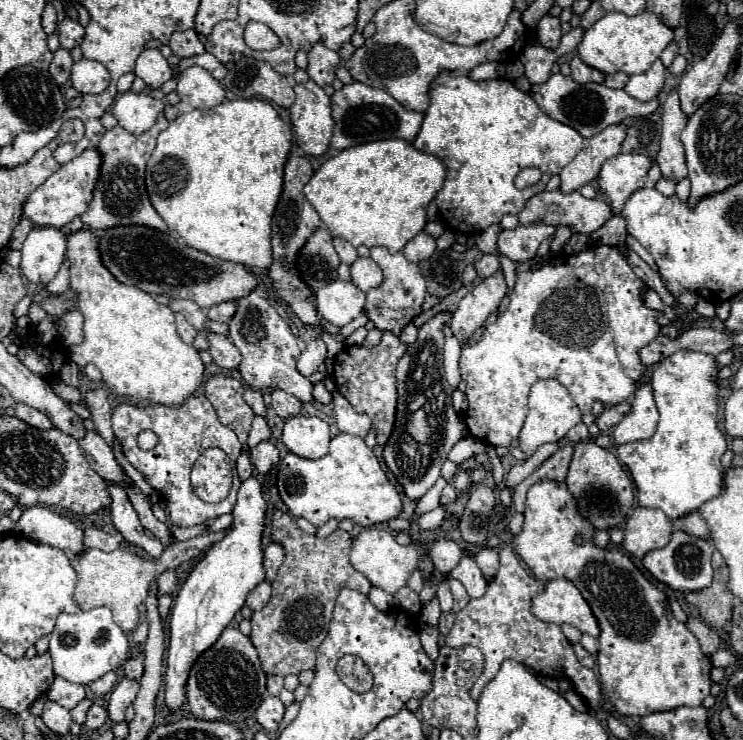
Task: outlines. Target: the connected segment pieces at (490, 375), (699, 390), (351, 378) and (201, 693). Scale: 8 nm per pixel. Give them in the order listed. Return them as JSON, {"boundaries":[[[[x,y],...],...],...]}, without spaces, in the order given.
{"boundaries":[[[[596,244],[580,254],[558,256],[554,262],[546,262],[540,268],[516,274],[516,288],[510,296],[510,306],[504,314],[490,324],[476,344],[464,344],[460,356],[460,374],[466,382],[468,410],[466,426],[470,434],[490,446],[510,446],[522,430],[526,418],[528,392],[534,382],[554,378],[568,388],[582,414],[592,412],[592,404],[600,400],[604,406],[614,406],[628,400],[638,380],[626,376],[618,352],[614,352],[614,340],[610,340],[610,324],[606,324],[606,284],[610,284],[610,268],[622,268],[628,264],[628,248],[610,248]]],[[[678,350],[652,368],[652,390],[660,412],[656,434],[650,440],[618,446],[618,456],[636,482],[638,504],[660,508],[670,520],[676,520],[696,512],[722,490],[720,456],[726,452],[726,438],[718,428],[714,356]]],[[[392,332],[382,334],[382,342],[374,348],[364,346],[344,346],[344,350],[336,356],[334,362],[334,382],[342,396],[354,406],[356,412],[364,412],[372,418],[372,426],[376,430],[376,440],[380,446],[386,444],[396,414],[396,364],[404,356],[406,344],[398,340]]],[[[226,628],[218,642],[208,648],[192,666],[186,682],[190,712],[202,720],[226,720],[232,724],[254,716],[266,694],[266,674],[260,666],[258,652],[248,636],[238,628]]]]}

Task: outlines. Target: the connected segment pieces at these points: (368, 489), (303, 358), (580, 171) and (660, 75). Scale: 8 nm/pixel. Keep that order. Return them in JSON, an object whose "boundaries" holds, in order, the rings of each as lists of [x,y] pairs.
{"boundaries":[[[[350,434],[334,436],[328,454],[318,460],[306,460],[288,452],[280,462],[278,492],[296,518],[306,518],[314,526],[324,526],[330,518],[348,518],[354,524],[368,528],[398,518],[402,512],[402,500],[376,456],[360,436]]],[[[316,338],[312,342],[308,342],[306,350],[300,354],[298,358],[298,370],[304,376],[312,376],[316,372],[316,368],[326,360],[326,344],[322,338]]],[[[622,124],[608,126],[606,130],[590,138],[582,148],[582,152],[568,166],[562,168],[558,190],[574,192],[580,190],[584,184],[590,184],[598,176],[600,166],[608,158],[620,154],[620,146],[624,138],[626,138],[626,128]]],[[[656,60],[646,72],[630,76],[624,90],[632,98],[636,98],[640,102],[648,102],[648,100],[654,100],[660,94],[662,86],[664,86],[664,78],[666,78],[666,68],[660,60]]]]}

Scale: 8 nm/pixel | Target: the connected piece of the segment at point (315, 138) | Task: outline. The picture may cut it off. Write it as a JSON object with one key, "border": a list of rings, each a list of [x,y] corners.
{"border":[[[314,80],[296,84],[294,92],[296,102],[290,108],[290,122],[296,142],[308,156],[322,156],[334,130],[330,98]]]}

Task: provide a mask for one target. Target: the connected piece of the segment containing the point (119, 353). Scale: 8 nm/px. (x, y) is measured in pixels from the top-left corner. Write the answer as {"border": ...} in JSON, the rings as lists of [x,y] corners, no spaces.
{"border":[[[82,228],[66,236],[66,258],[70,262],[70,288],[76,292],[76,308],[84,316],[84,342],[68,348],[70,360],[74,360],[78,366],[86,366],[88,362],[96,364],[102,372],[104,384],[114,394],[134,396],[172,408],[180,406],[200,386],[204,364],[196,348],[184,344],[176,334],[174,312],[168,306],[158,304],[148,292],[118,282],[102,264],[98,252],[98,236],[90,228]]]}

